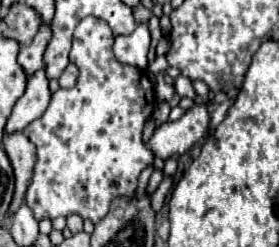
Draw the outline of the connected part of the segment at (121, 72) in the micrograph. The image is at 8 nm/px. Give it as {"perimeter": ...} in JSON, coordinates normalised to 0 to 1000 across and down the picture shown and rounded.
{"perimeter":[[[312,65],[305,81],[290,81],[269,113],[269,138],[262,138],[262,202],[254,202],[254,251],[283,275],[283,316],[276,316],[276,340],[247,364],[226,364],[211,356],[204,372],[190,372],[183,389],[183,413],[168,429],[168,445],[154,453],[147,478],[133,478],[125,494],[111,494],[82,534],[90,551],[133,591],[133,656],[125,656],[125,680],[118,680],[118,729],[90,777],[90,818],[111,834],[118,866],[133,891],[147,883],[204,883],[204,874],[247,874],[247,866],[283,866],[290,883],[319,883],[333,899],[355,899],[384,858],[391,858],[391,826],[405,802],[448,785],[448,794],[470,794],[477,769],[491,761],[491,721],[505,704],[513,680],[527,680],[534,664],[548,664],[548,615],[513,583],[505,567],[505,534],[513,534],[513,494],[520,478],[548,453],[556,437],[556,372],[548,372],[548,340],[534,332],[527,300],[498,275],[477,275],[477,267],[434,267],[412,227],[405,227],[405,138],[391,121],[391,105],[362,81],[362,73],[341,73],[341,65]]]}

